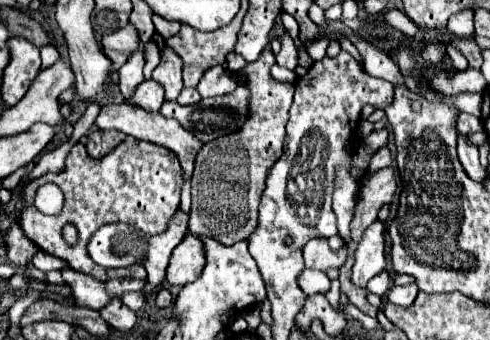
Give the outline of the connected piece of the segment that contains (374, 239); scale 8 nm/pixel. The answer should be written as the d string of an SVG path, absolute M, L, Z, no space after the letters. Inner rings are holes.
M376 220L366 232L356 250L356 262L352 268L352 282L356 286L366 286L366 282L386 268L386 240L384 222Z

